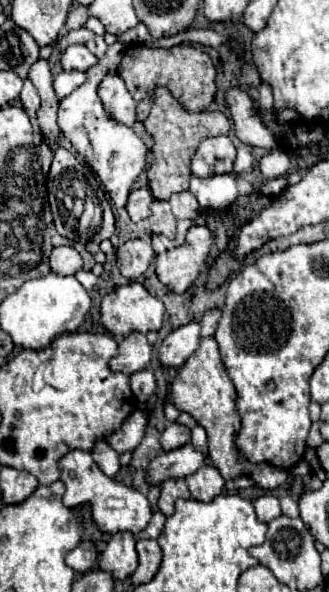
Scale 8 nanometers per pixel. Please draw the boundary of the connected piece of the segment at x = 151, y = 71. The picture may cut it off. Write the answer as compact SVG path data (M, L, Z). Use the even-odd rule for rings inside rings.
M178 45L170 49L152 49L152 47L126 47L122 53L122 63L118 65L118 75L124 79L128 91L136 99L136 117L144 121L152 107L150 91L158 85L170 89L170 93L188 109L188 111L206 111L216 95L216 67L204 51L194 51L190 45Z

